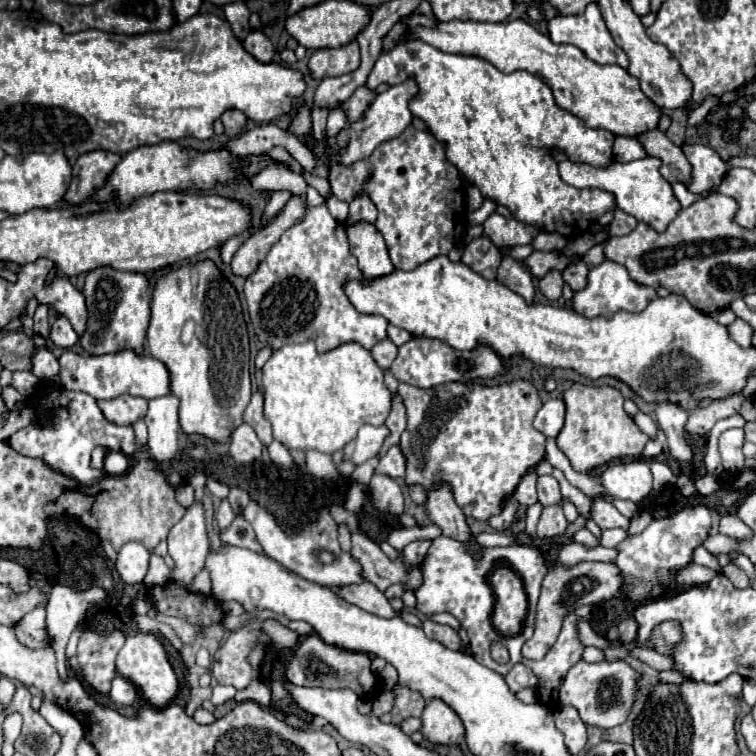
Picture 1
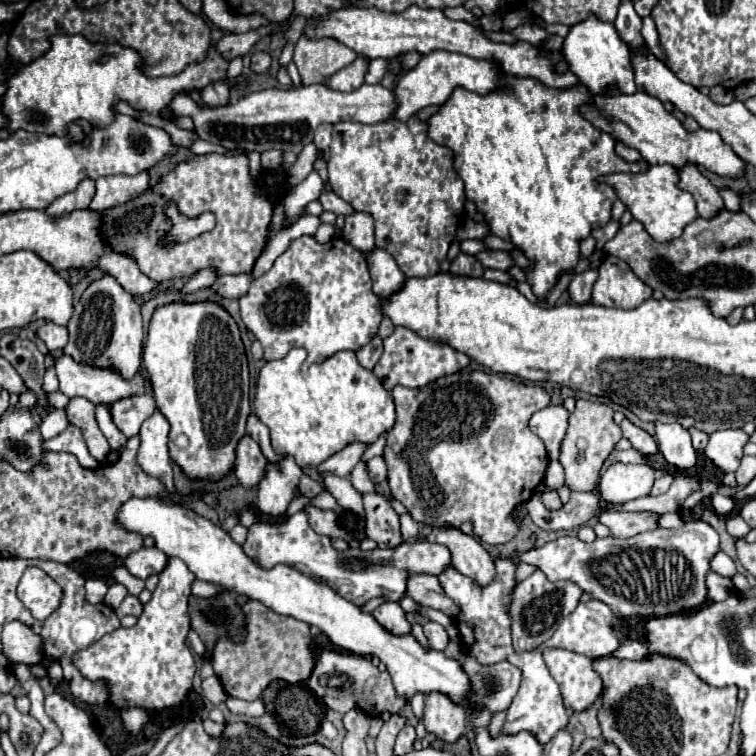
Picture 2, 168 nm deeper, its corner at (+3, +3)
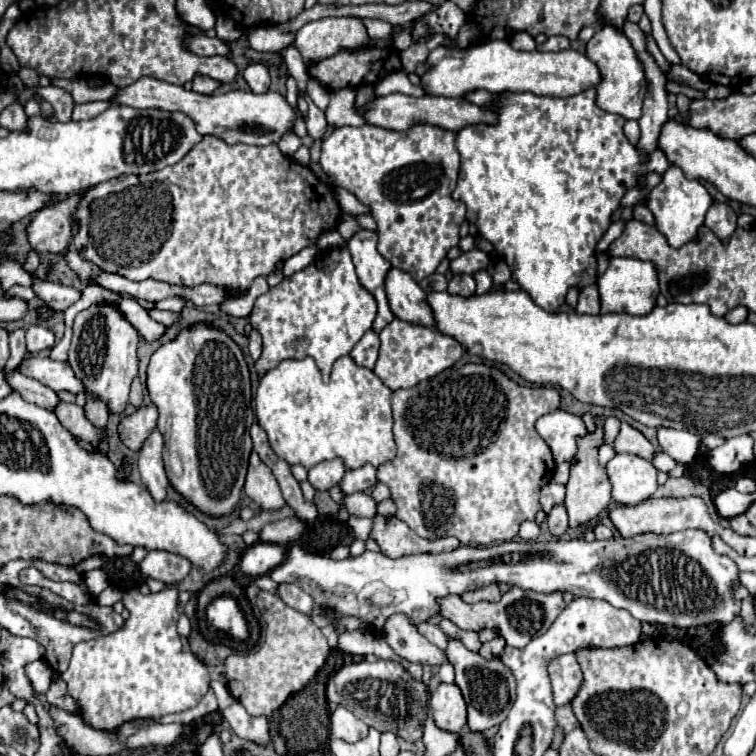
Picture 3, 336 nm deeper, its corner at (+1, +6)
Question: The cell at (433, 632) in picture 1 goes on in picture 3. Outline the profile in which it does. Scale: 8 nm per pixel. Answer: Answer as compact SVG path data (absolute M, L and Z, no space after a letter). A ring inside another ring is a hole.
M422 622L422 624L418 624L418 632L420 632L428 642L432 642L434 646L438 646L440 650L446 650L446 646L448 646L448 636L440 630L440 626L430 624L430 622Z

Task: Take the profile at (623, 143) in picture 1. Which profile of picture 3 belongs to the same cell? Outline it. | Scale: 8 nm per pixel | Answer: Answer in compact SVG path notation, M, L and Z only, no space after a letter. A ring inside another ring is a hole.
M628 120L624 124L624 134L630 140L630 144L638 144L638 138L640 138L640 126L638 126L638 122L636 120Z

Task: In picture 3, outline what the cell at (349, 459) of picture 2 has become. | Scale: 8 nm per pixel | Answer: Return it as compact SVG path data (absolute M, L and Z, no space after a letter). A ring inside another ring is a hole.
M334 458L328 462L320 462L314 468L308 470L308 482L316 490L330 490L334 484L338 484L346 474L342 458Z

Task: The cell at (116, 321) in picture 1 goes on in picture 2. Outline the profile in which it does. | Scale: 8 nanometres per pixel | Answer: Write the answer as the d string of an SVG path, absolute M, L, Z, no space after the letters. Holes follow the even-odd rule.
M104 275L102 279L90 283L78 307L74 307L74 313L66 327L70 339L64 347L64 353L70 355L76 363L100 369L116 369L126 381L138 373L144 337L140 305L130 293L122 289L122 285L116 283L114 277Z

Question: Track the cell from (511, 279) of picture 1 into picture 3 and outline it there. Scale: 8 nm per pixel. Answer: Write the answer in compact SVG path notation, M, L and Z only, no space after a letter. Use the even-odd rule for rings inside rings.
M486 270L476 272L474 278L476 278L476 292L478 292L478 294L482 294L482 292L486 292L486 290L492 288L492 276L490 276Z

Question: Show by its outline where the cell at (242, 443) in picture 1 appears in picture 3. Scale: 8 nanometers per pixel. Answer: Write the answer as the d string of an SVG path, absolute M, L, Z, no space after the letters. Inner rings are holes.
M256 452L250 454L244 492L262 510L278 510L278 508L282 508L286 504L282 494L280 494L280 488L278 488L278 482L274 478L272 470L260 460L260 456Z

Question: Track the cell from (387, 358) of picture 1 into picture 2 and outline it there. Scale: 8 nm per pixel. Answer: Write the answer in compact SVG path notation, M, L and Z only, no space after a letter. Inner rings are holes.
M378 335L368 345L364 345L360 351L356 351L356 357L358 357L360 365L366 367L366 369L374 369L380 355L382 355L382 339Z

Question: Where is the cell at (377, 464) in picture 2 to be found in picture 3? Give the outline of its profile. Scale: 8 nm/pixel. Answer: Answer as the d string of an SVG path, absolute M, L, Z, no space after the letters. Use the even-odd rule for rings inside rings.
M364 464L362 468L356 470L348 470L346 476L340 480L340 488L346 494L352 492L364 492L364 490L372 490L376 486L376 466L372 464Z

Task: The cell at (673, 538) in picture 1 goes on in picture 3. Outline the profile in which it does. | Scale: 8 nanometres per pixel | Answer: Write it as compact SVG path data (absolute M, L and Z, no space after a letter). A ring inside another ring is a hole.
M284 518L278 522L270 522L262 528L260 542L272 542L278 546L286 546L288 552L272 572L270 578L274 582L298 582L306 592L314 594L318 602L326 602L326 606L334 606L344 616L360 616L366 622L366 630L372 634L380 634L384 620L394 612L404 612L412 618L414 624L426 622L430 616L438 614L436 598L446 594L462 594L474 586L486 586L490 582L506 582L510 586L522 586L538 592L572 592L574 596L600 598L610 602L616 608L628 610L640 622L656 622L666 626L690 628L712 622L730 622L734 614L740 612L740 600L730 598L730 582L738 582L738 566L732 558L716 554L712 548L712 538L704 530L682 530L668 536L658 536L652 532L638 534L630 540L610 538L610 540L594 540L586 542L584 538L574 540L550 540L550 542L502 542L494 546L458 546L452 552L440 554L408 554L400 558L390 558L382 552L370 552L356 558L332 560L330 556L316 554L308 550L300 538L306 526L298 518Z

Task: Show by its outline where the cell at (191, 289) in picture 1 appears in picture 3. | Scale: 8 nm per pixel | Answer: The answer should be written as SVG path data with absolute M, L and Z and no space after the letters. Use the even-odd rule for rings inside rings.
M208 322L182 328L172 342L162 344L150 356L146 386L152 402L160 412L158 430L164 436L164 466L168 480L202 512L210 516L230 514L240 500L244 486L248 456L252 452L250 426L254 422L254 410L250 404L250 372L240 346L224 330Z

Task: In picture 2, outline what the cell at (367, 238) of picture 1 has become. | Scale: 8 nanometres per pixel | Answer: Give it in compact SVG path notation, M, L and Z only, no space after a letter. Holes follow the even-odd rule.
M374 249L370 255L366 255L366 261L374 283L374 293L378 297L390 297L396 293L396 289L400 289L400 285L404 285L406 277L388 251Z

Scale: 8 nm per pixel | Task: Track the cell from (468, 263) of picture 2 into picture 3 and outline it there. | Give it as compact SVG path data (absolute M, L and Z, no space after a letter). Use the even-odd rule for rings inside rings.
M454 274L448 284L450 294L474 294L474 290L476 290L476 282L472 274Z

